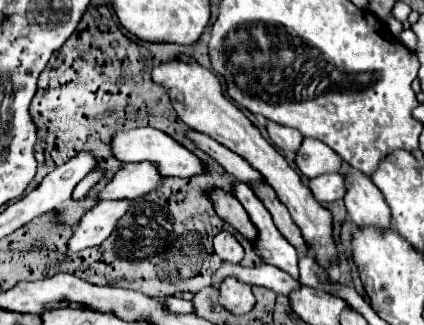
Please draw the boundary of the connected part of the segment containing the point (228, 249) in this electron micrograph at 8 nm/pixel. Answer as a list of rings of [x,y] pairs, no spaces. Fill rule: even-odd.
[[[219,231],[213,239],[213,247],[215,247],[215,253],[225,261],[239,263],[243,259],[243,247],[229,231]]]

